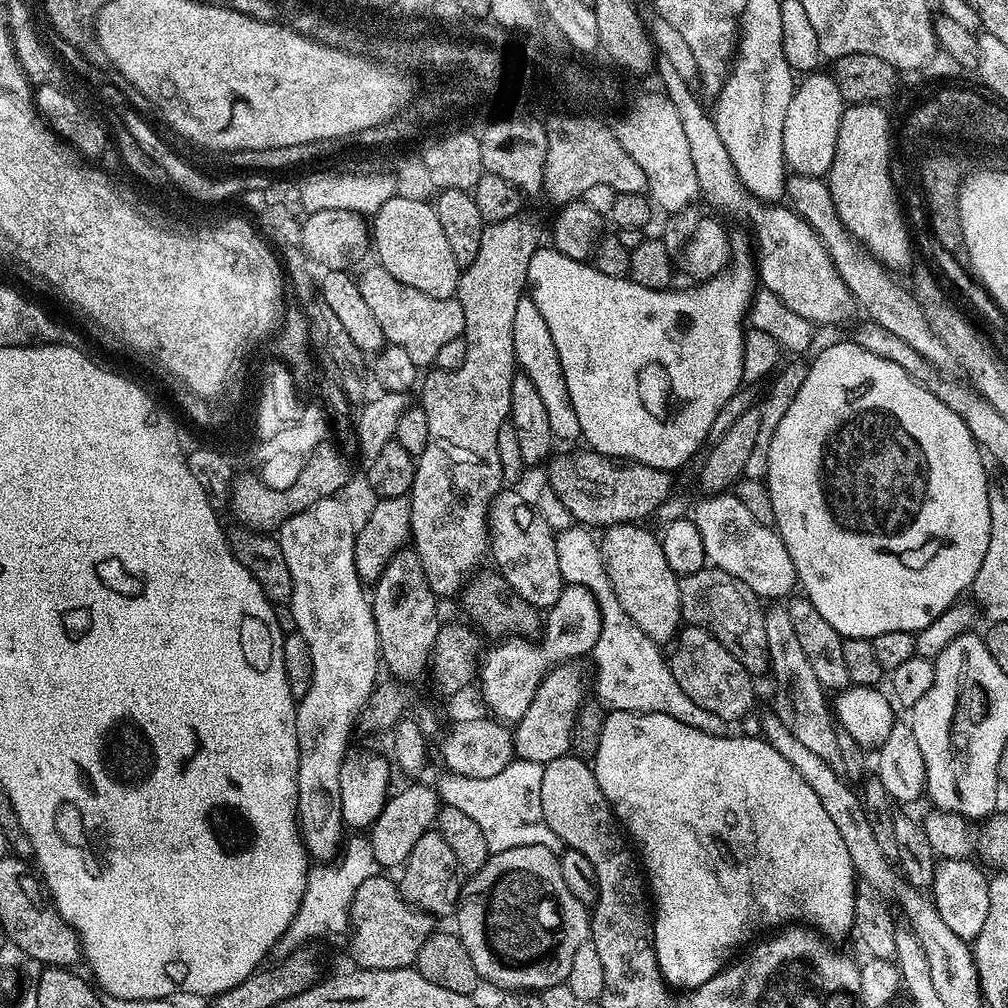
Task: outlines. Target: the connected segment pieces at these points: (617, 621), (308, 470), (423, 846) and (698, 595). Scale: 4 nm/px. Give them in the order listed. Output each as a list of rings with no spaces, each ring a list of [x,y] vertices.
[[[571,527],[556,532],[558,570],[562,570],[565,585],[577,584],[590,590],[595,600],[600,603],[600,633],[598,642],[590,653],[590,661],[596,667],[595,699],[605,709],[614,712],[670,714],[670,718],[678,718],[678,722],[686,722],[686,726],[694,730],[702,730],[711,736],[729,735],[729,721],[718,718],[718,714],[710,714],[710,710],[702,710],[698,702],[690,702],[682,686],[674,682],[674,674],[661,645],[642,634],[634,618],[630,618],[630,614],[622,610],[622,602],[618,602],[604,569],[600,540],[592,537],[593,533],[587,527]]]
[[[325,442],[318,446],[315,455],[306,462],[298,482],[288,493],[285,490],[272,490],[256,474],[251,474],[251,476],[237,475],[232,482],[230,512],[233,512],[240,519],[237,521],[243,527],[253,532],[272,534],[294,514],[314,506],[319,500],[326,500],[340,494],[340,491],[347,486],[351,476],[351,466],[336,453],[332,442]]]
[[[435,830],[426,831],[414,848],[409,858],[402,865],[401,876],[398,876],[400,895],[414,908],[420,908],[433,918],[451,917],[455,913],[462,891],[462,873],[454,858],[454,850],[450,850],[446,838]]]
[[[705,566],[689,576],[679,577],[680,581],[680,615],[693,628],[705,628],[712,636],[717,636],[723,644],[748,667],[753,677],[760,678],[763,672],[767,673],[770,668],[768,648],[766,642],[766,622],[764,621],[765,609],[762,600],[756,596],[746,582],[738,582],[734,574],[726,574],[726,570]]]

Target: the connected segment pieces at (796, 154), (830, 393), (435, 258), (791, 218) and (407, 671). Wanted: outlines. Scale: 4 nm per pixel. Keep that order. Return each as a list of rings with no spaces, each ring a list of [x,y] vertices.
[[[817,70],[805,75],[801,79],[804,81],[795,85],[790,110],[786,110],[786,122],[782,126],[784,162],[798,176],[827,177],[834,162],[838,126],[842,122],[846,102],[835,79],[831,75],[823,76],[822,73]]]
[[[855,342],[832,344],[810,360],[806,382],[802,382],[794,402],[790,402],[790,410],[786,410],[782,422],[778,422],[778,430],[774,430],[766,483],[770,490],[770,502],[774,502],[775,529],[794,562],[799,587],[804,587],[803,595],[840,636],[871,640],[890,630],[906,630],[913,634],[921,632],[948,607],[957,603],[964,591],[967,593],[971,589],[990,543],[990,480],[983,459],[981,449],[962,418],[958,418],[950,406],[938,402],[930,390],[914,382],[902,366],[894,366],[894,362],[878,358],[878,354],[870,354],[870,350]]]
[[[393,194],[381,204],[370,220],[370,236],[379,267],[390,270],[398,282],[430,294],[430,298],[453,299],[460,281],[461,268],[446,243],[442,222],[438,222],[435,207],[427,199],[415,200]]]
[[[661,59],[658,64],[660,80],[664,83],[663,95],[674,102],[678,118],[686,130],[690,141],[690,156],[694,158],[694,172],[698,174],[701,193],[720,212],[749,220],[756,231],[754,240],[754,264],[758,269],[758,280],[763,287],[769,288],[794,314],[811,320],[813,325],[844,324],[852,315],[857,315],[858,305],[850,290],[842,282],[826,246],[820,235],[806,223],[791,207],[780,202],[765,202],[744,189],[744,183],[730,162],[730,154],[718,134],[715,119],[700,105],[688,80],[683,76],[681,65]]]
[[[401,550],[382,570],[372,592],[373,612],[379,634],[383,665],[395,679],[406,682],[410,674],[420,676],[427,671],[433,644],[441,621],[438,618],[438,598],[426,582],[422,562],[415,550]]]

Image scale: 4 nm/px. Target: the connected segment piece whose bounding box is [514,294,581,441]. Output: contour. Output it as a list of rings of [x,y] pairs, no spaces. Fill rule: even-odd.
[[[528,294],[518,302],[518,310],[514,314],[514,354],[519,371],[528,376],[530,382],[534,382],[542,403],[546,405],[553,437],[557,441],[579,441],[581,434],[578,414],[574,414],[574,402],[570,402],[570,390],[566,390],[566,374],[558,358],[558,349],[554,347],[554,338],[550,338],[550,330],[546,327],[546,318],[542,318],[542,310],[538,310]]]

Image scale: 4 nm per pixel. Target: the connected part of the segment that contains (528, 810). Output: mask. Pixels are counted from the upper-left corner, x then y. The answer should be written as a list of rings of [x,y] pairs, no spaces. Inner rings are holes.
[[[515,759],[502,772],[490,778],[474,778],[444,772],[436,783],[440,800],[469,815],[482,829],[491,853],[510,850],[516,846],[544,846],[559,855],[563,844],[542,814],[541,792],[544,765]]]

